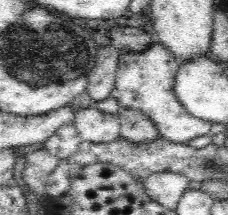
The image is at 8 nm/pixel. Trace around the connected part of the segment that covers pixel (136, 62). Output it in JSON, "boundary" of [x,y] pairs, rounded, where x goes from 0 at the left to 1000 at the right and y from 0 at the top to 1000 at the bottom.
{"boundary":[[[689,186],[649,200],[649,219],[614,242],[531,233],[509,293],[504,400],[487,451],[518,465],[522,498],[623,521],[675,572],[702,642],[754,665],[816,670],[855,637],[912,628],[930,572],[842,544],[781,474],[754,414],[781,302],[768,256]]]}

